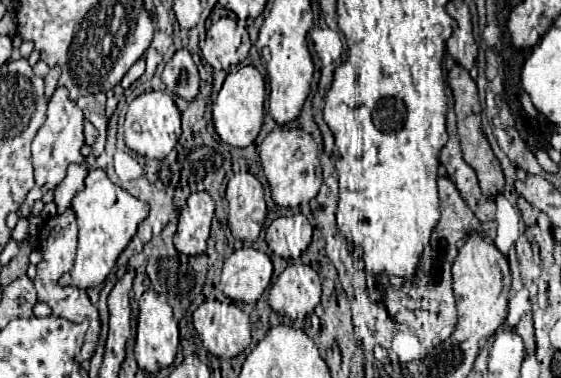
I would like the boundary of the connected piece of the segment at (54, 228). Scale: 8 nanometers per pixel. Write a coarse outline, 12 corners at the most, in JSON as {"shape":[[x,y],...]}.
{"shape":[[71,208],[39,232],[37,298],[55,316],[89,320],[79,360],[93,356],[99,313],[85,289],[63,288],[77,250]]}

